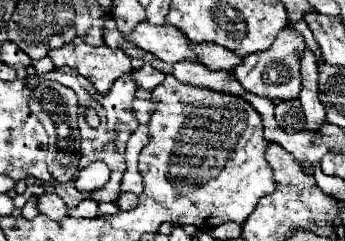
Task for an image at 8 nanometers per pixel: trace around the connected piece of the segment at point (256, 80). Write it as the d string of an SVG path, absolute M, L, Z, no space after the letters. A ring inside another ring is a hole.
M284 27L276 37L274 47L260 51L260 53L254 53L254 55L248 55L246 61L242 65L238 65L238 69L234 69L234 77L242 83L242 87L246 91L250 91L254 95L268 97L272 101L296 99L300 93L298 53L302 53L302 45L304 45L304 37L298 31ZM250 57L254 57L254 59L250 59Z

